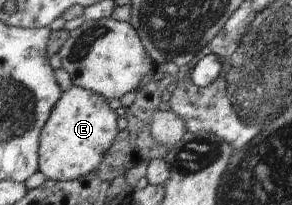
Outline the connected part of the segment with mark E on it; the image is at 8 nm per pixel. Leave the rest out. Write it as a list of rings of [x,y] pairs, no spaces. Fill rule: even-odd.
[[[72,86],[63,92],[39,136],[38,171],[46,179],[58,182],[75,181],[93,173],[103,163],[107,149],[113,145],[120,132],[117,127],[119,117],[108,102],[104,97],[82,87]]]

